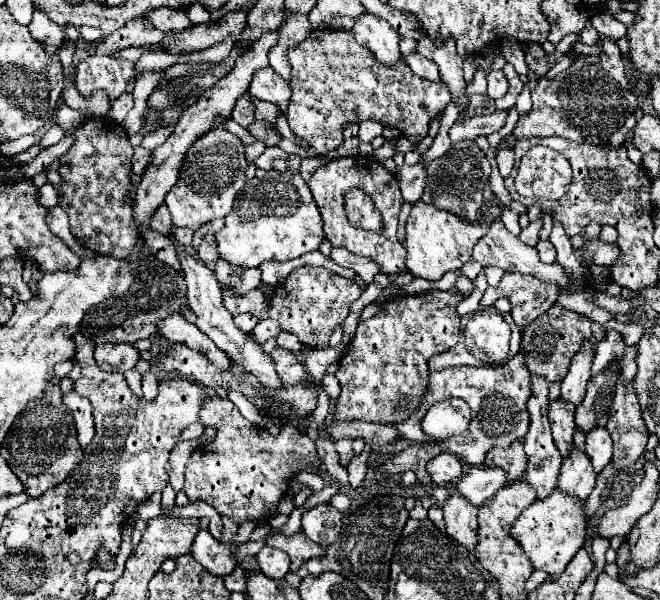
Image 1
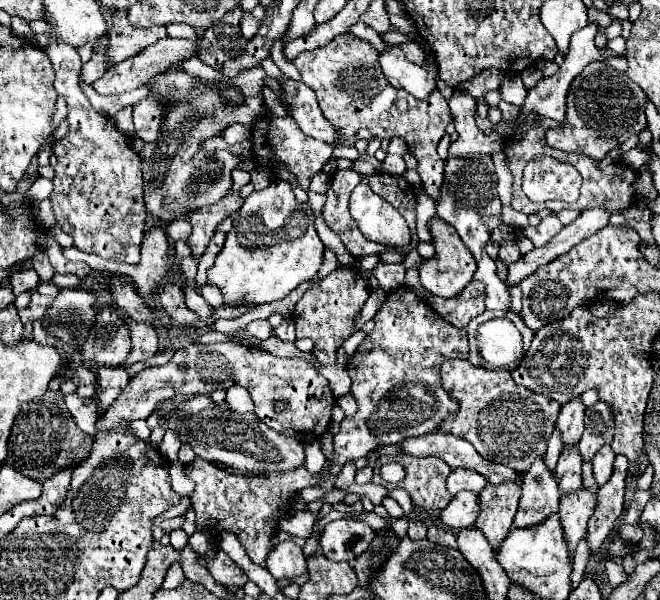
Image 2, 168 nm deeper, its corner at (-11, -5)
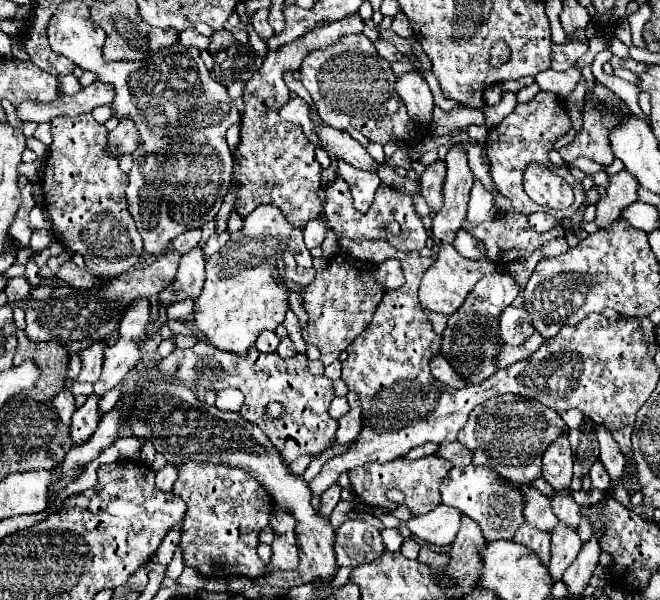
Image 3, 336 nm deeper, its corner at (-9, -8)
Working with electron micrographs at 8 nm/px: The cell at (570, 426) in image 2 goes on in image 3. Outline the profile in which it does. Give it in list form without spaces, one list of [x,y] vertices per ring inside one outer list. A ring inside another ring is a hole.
[[[565,430],[543,454],[543,478],[557,490],[567,488],[573,474],[573,452],[569,444],[569,430]]]

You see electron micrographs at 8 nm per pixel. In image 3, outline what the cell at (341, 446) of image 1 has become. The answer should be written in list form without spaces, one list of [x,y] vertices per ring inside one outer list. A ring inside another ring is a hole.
[[[333,484],[329,490],[325,490],[321,494],[321,508],[319,508],[319,514],[323,518],[329,518],[329,514],[333,512],[333,508],[337,506],[337,502],[341,500],[341,486],[339,484]]]

